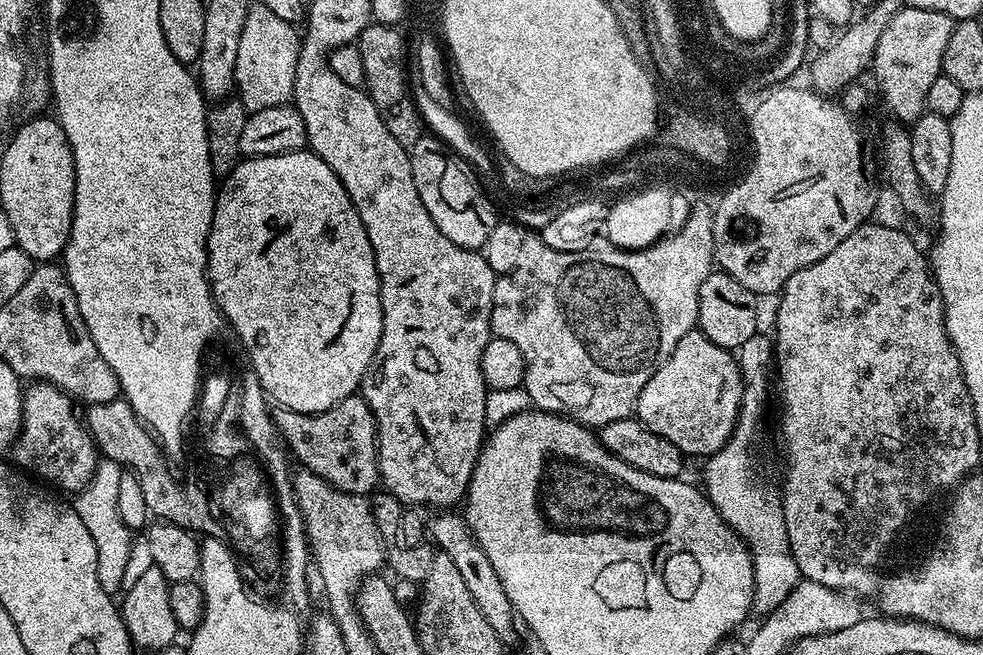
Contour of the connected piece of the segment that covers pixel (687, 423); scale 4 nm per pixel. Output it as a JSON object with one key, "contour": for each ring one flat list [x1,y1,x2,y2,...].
{"contour":[[698,330,687,332,674,346,666,362,662,362,662,366,654,370,650,382,642,386,642,394,636,403,635,415,647,428,654,430,654,434,666,438,666,442,674,442,674,446,678,446,678,450,683,452,685,457,713,456,718,450,722,450,722,446,730,438,740,413,744,372,736,365,736,360,732,356,735,355,729,349,710,342,706,334]]}

